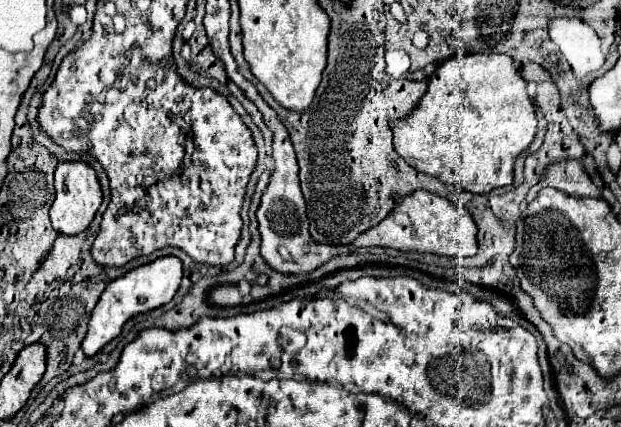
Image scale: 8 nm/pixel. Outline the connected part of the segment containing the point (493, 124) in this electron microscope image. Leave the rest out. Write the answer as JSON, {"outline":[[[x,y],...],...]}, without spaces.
{"outline":[[[464,54],[464,56],[454,56],[454,58],[448,58],[444,60],[442,64],[438,64],[436,72],[430,76],[428,80],[428,90],[426,94],[422,96],[418,108],[404,120],[398,120],[392,124],[392,132],[394,132],[394,146],[396,146],[396,152],[412,166],[416,168],[418,172],[424,172],[424,174],[430,174],[430,176],[436,176],[440,182],[444,184],[452,184],[452,186],[458,186],[462,190],[468,190],[468,192],[474,192],[474,194],[482,194],[482,192],[490,192],[494,188],[500,188],[500,186],[510,186],[514,182],[514,162],[516,158],[530,146],[532,138],[536,136],[536,106],[532,102],[532,98],[528,96],[526,92],[526,80],[522,78],[520,74],[520,68],[516,68],[514,60],[510,56],[504,56],[504,54]]]}

